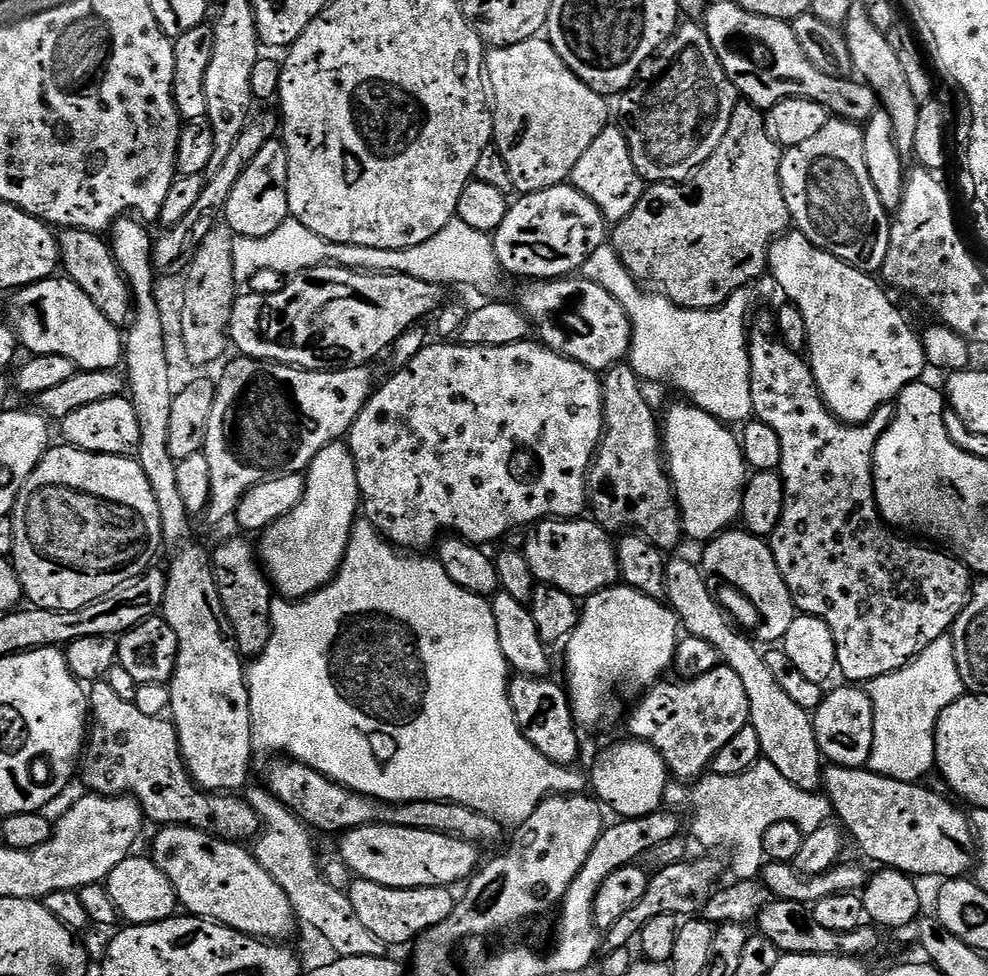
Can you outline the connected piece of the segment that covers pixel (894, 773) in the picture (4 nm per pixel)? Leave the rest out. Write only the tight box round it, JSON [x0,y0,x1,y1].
[866,635,966,782]

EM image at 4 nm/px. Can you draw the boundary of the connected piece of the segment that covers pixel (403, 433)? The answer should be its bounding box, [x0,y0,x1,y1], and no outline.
[346,339,606,550]

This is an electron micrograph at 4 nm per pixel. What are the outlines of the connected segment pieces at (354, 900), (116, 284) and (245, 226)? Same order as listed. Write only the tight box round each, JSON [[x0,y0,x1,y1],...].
[[346,878,457,946],[58,228,134,326],[223,138,289,238]]

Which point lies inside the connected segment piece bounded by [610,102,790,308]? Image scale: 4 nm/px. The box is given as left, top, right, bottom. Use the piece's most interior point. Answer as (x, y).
(698, 241)

